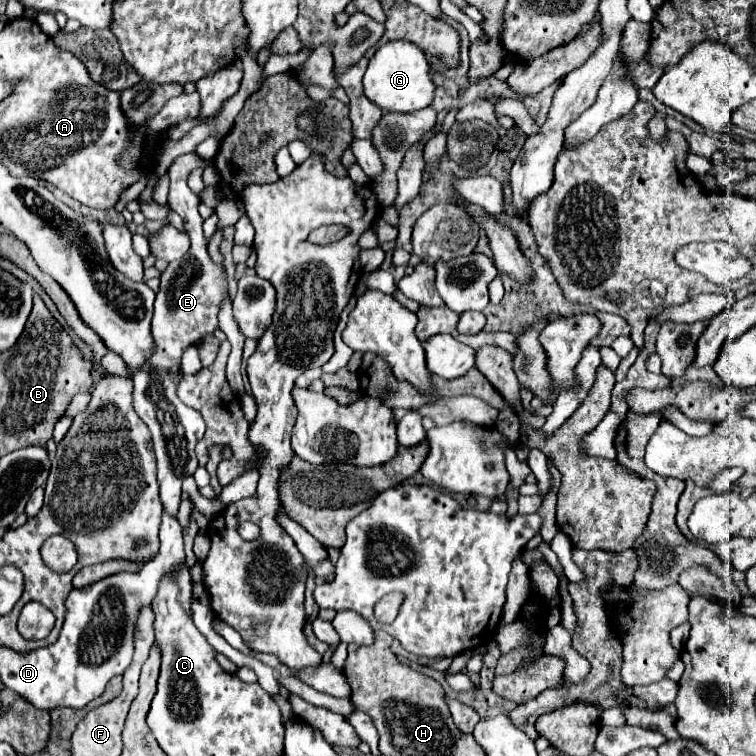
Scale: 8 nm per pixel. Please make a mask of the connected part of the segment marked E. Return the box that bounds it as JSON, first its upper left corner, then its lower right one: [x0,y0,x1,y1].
[133,153,227,515]

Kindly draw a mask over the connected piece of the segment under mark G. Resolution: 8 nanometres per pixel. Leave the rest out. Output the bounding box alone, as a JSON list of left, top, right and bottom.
[363,41,435,113]

